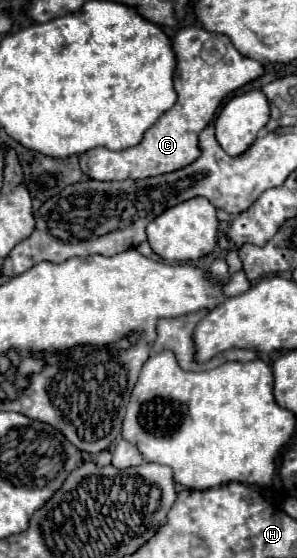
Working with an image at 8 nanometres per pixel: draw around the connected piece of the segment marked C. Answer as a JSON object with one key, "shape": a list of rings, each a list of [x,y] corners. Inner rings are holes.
{"shape":[[[200,24],[182,28],[174,38],[176,52],[176,72],[174,88],[178,92],[176,104],[164,112],[158,122],[146,130],[142,142],[134,148],[112,152],[108,148],[92,148],[80,156],[80,168],[86,176],[94,180],[140,180],[148,176],[158,176],[174,172],[192,164],[200,156],[198,134],[214,120],[220,102],[234,90],[246,86],[264,74],[264,66],[258,60],[242,56],[226,34],[208,32]]]}

